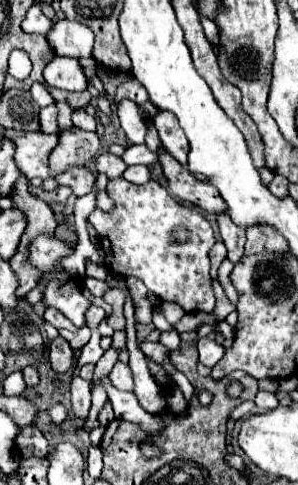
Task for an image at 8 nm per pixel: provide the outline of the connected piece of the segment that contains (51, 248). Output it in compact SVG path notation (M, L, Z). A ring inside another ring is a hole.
M43 233L43 235L39 235L39 237L31 243L31 247L29 247L29 261L31 261L31 265L33 265L37 271L41 271L39 283L45 283L45 287L43 287L43 299L41 299L43 305L61 311L75 327L85 327L85 325L87 325L85 313L87 313L87 309L91 307L91 301L89 301L81 291L77 291L77 285L75 285L77 279L75 279L75 275L67 273L67 271L61 267L61 259L63 259L63 257L69 257L71 253L73 253L71 243L63 241L63 239L57 237L55 233Z

